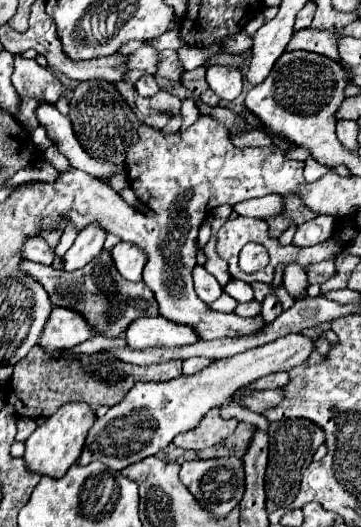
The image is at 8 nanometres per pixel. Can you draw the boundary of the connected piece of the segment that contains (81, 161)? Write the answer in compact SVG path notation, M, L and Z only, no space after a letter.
M40 104L40 108L36 110L40 124L46 128L48 138L56 144L56 148L68 158L70 166L96 176L98 180L108 180L114 174L126 172L126 166L122 164L110 164L110 162L102 162L102 160L94 160L92 156L86 156L86 152L80 148L80 142L74 136L72 124L68 116L62 116L54 106L50 104Z

